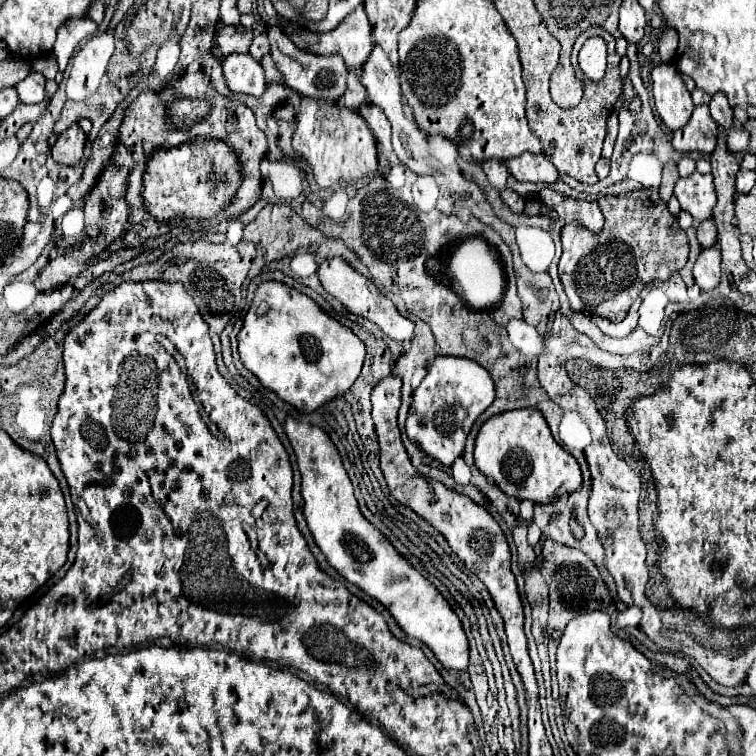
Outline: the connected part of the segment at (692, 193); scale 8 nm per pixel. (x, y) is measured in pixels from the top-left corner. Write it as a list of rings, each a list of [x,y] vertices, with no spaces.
[[[691,173],[691,177],[679,177],[675,183],[675,197],[681,203],[683,211],[689,211],[695,221],[705,221],[713,217],[715,207],[715,187],[711,173]]]

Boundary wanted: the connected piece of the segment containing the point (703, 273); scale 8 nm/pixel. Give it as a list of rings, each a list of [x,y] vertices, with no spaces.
[[[713,245],[709,249],[701,249],[695,267],[693,267],[693,275],[697,285],[703,291],[711,291],[717,287],[719,277],[721,277],[721,253],[719,253],[719,245]]]

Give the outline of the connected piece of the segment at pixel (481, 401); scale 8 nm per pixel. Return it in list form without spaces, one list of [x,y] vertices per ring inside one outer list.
[[[437,355],[427,367],[427,375],[423,377],[421,385],[413,391],[413,401],[407,415],[407,437],[425,453],[449,467],[463,453],[471,425],[493,403],[493,399],[495,387],[487,369],[473,359]]]

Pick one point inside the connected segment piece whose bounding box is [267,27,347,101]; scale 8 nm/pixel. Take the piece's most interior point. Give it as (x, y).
(321, 77)

